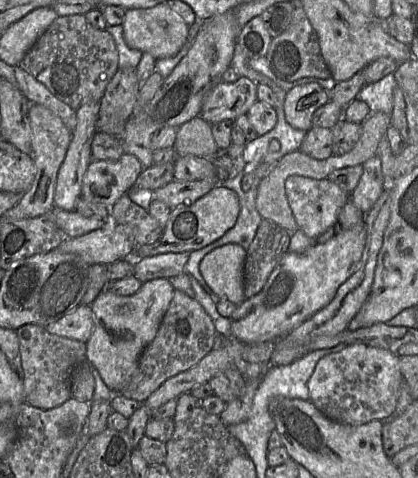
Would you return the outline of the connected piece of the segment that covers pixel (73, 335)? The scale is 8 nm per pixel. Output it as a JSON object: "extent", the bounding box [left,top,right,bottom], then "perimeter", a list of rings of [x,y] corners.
{"extent":[44,304,93,343],"perimeter":[[[80,304],[74,311],[44,328],[51,334],[86,343],[92,334],[93,326],[91,306]]]}

